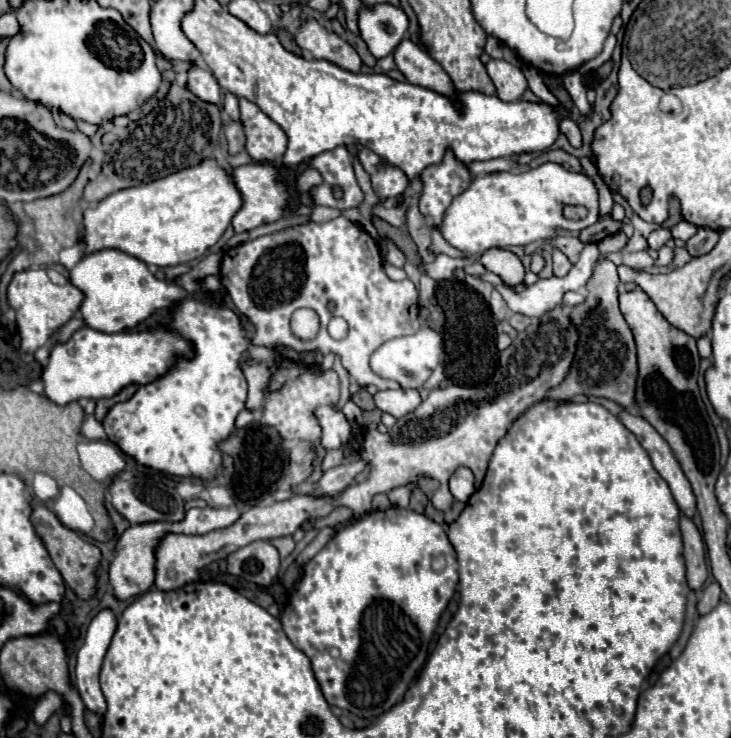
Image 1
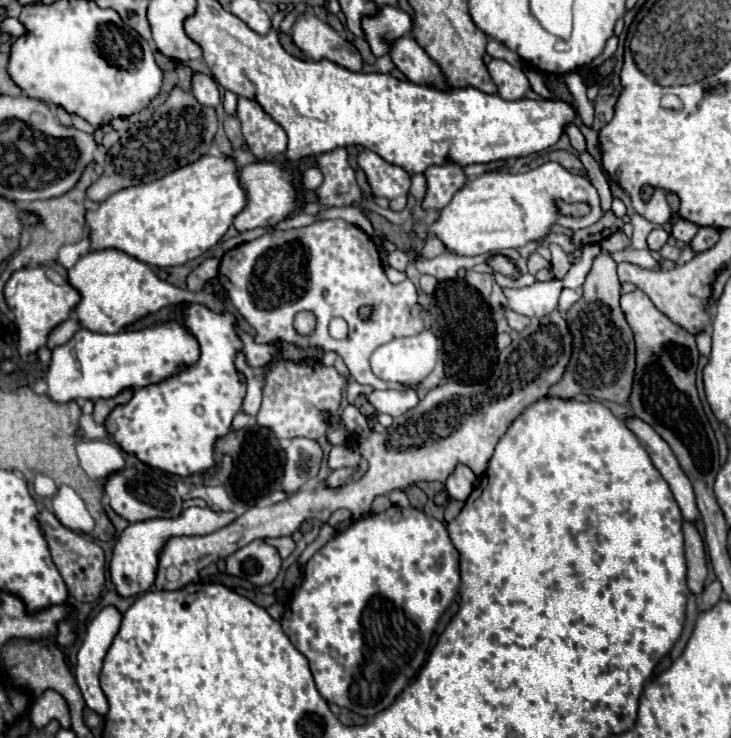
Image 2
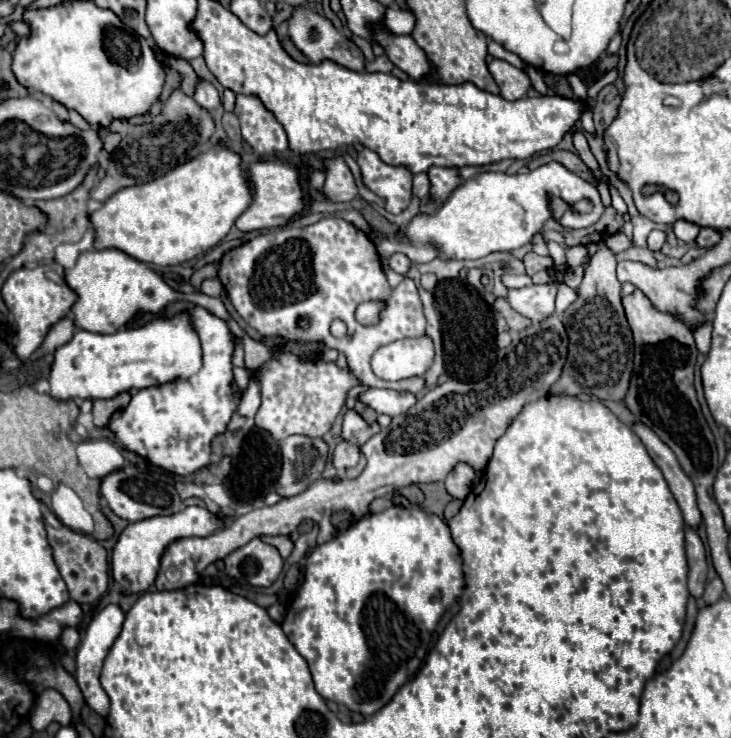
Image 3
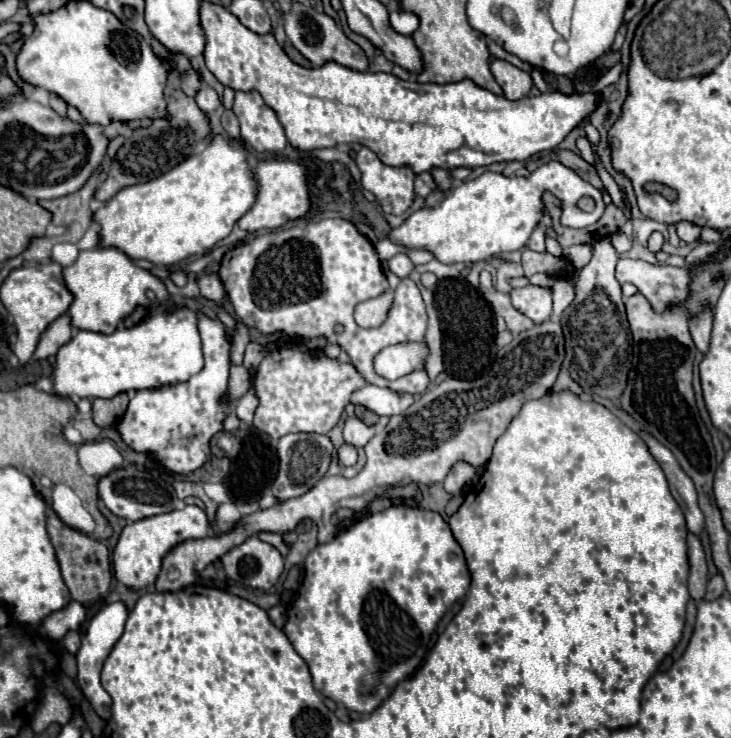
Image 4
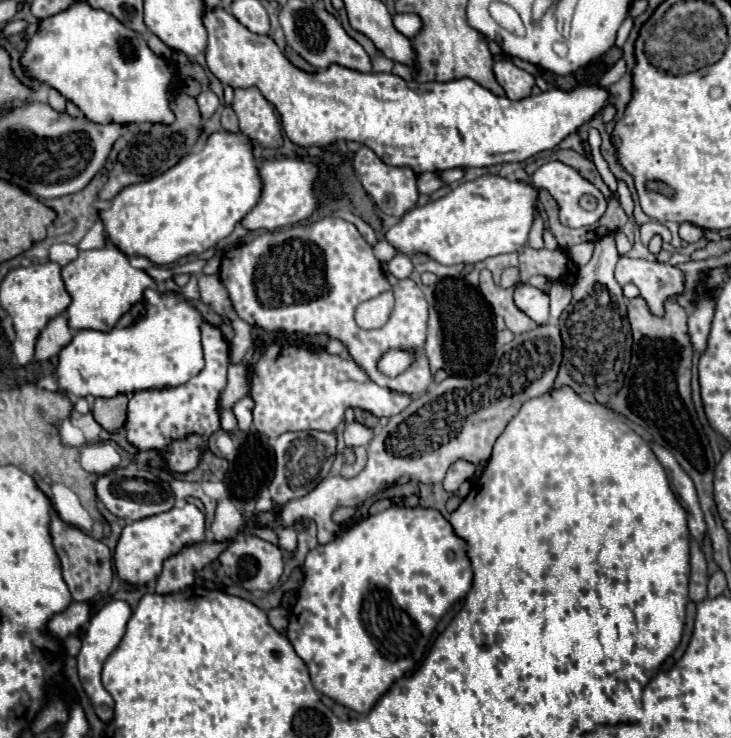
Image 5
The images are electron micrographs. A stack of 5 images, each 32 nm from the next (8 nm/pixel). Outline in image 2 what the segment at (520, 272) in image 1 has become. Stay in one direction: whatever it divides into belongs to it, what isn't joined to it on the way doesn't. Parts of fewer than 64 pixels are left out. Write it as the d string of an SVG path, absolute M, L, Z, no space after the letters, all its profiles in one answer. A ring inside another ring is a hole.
M490 254L488 266L490 266L494 272L504 274L504 276L508 276L508 278L518 278L518 276L520 276L520 268L514 264L514 260L510 260L510 258L504 256L504 254Z

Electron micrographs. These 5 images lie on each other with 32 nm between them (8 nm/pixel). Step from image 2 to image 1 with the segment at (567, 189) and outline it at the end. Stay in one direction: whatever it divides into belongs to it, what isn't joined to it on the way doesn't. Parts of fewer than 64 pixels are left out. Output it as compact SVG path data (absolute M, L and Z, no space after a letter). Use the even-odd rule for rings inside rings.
M546 162L522 174L496 172L482 178L478 176L472 186L450 204L440 230L454 248L464 254L480 254L492 246L510 248L554 238L558 228L580 232L598 218L598 190L594 180L586 172L570 172L559 164ZM564 206L586 206L588 216L582 220L566 220L562 216Z

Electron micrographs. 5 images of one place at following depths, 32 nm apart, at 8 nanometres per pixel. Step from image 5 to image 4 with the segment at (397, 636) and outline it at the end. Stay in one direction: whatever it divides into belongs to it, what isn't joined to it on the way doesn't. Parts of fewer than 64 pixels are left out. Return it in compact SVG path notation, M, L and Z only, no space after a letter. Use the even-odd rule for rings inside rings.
M394 504L384 512L364 516L362 520L352 524L348 530L340 532L332 542L318 544L306 556L304 582L300 586L296 602L292 604L292 608L288 612L288 620L286 620L282 630L288 636L288 640L292 642L292 646L296 648L296 652L306 660L310 674L312 674L312 680L314 680L314 688L322 696L326 696L326 698L330 698L338 704L344 704L348 710L354 710L354 712L360 712L360 714L370 714L376 708L380 708L380 704L390 696L392 688L400 680L406 680L408 676L412 676L412 672L416 672L416 668L422 664L422 660L426 656L424 648L428 648L430 632L436 630L436 624L442 618L442 614L446 612L446 608L452 606L458 598L464 596L466 588L468 588L468 570L466 570L466 564L464 564L464 554L462 554L462 548L456 544L448 524L442 520L442 516L436 514L436 512L422 510L418 506L404 506L404 504L396 506Z

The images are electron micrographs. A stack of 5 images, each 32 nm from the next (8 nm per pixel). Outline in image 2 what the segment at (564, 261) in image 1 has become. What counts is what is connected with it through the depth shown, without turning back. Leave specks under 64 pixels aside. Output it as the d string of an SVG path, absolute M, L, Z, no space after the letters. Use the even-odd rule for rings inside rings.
M550 244L550 252L552 252L552 272L554 274L566 274L570 270L570 266L572 266L570 258L556 244Z

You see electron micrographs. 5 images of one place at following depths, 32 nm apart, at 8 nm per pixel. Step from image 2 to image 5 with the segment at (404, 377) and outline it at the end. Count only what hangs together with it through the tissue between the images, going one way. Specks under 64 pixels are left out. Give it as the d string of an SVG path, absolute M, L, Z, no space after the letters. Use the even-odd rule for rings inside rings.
M390 348L390 350L386 350L380 356L378 370L384 376L388 376L388 378L396 378L402 372L406 372L414 362L416 362L414 350L408 350L408 348Z

